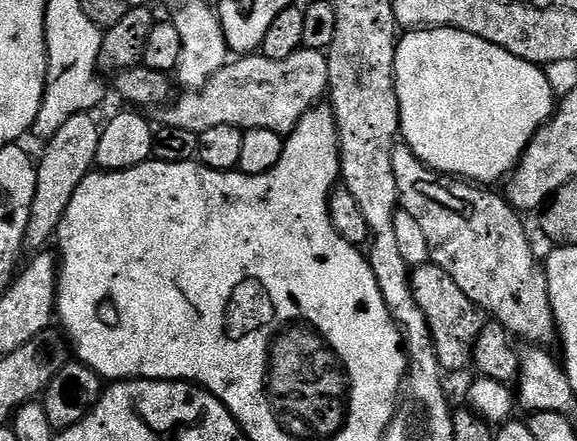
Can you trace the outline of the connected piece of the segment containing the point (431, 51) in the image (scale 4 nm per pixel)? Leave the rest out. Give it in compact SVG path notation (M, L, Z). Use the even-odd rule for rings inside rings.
M415 29L401 34L396 59L394 60L394 86L400 107L400 137L405 145L415 153L429 169L443 175L465 179L471 183L490 183L486 181L501 182L514 170L515 165L522 157L522 152L536 135L541 125L549 121L556 108L556 94L546 78L545 68L528 63L512 51L504 51L504 47L496 47L496 43L488 43L488 39L480 39L476 35L468 35L468 31L459 29Z

